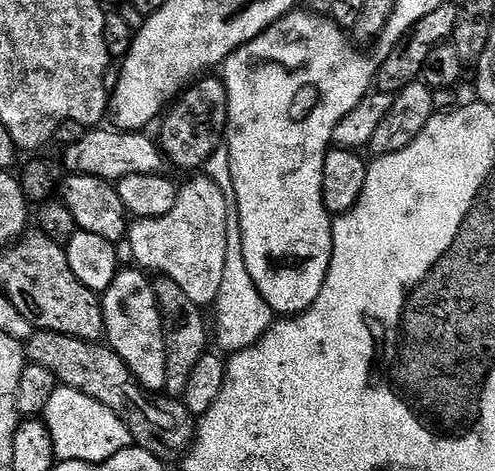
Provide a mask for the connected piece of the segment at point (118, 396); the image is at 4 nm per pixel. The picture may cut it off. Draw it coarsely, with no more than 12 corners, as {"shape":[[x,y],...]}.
{"shape":[[34,332],[32,364],[161,445],[194,448],[198,418],[152,396],[108,344]]}

